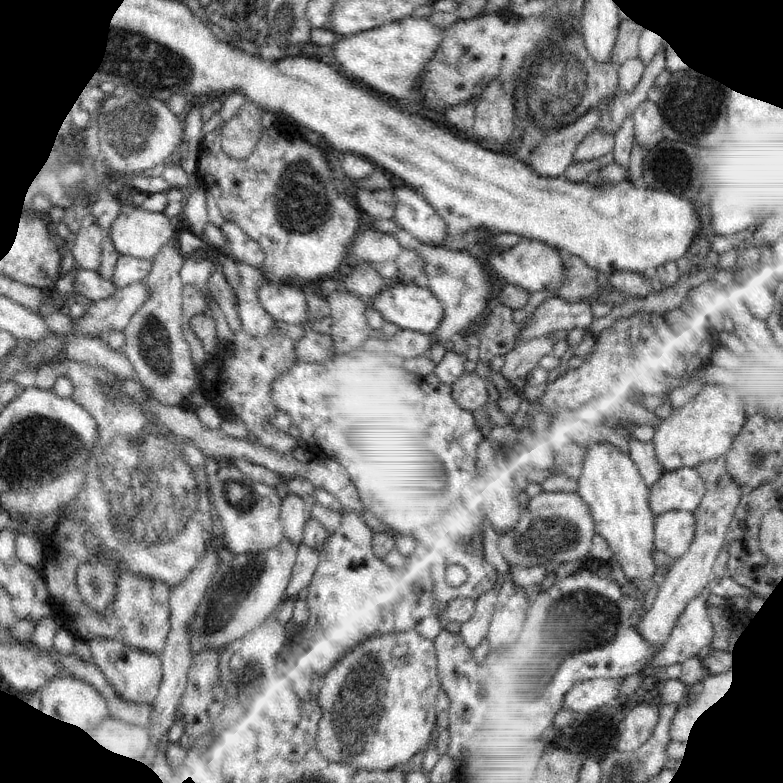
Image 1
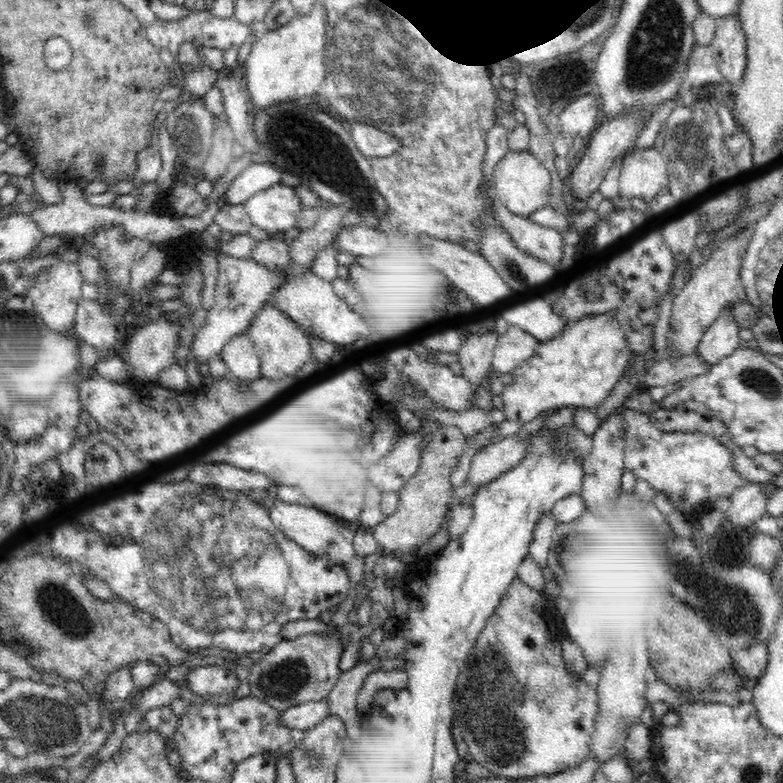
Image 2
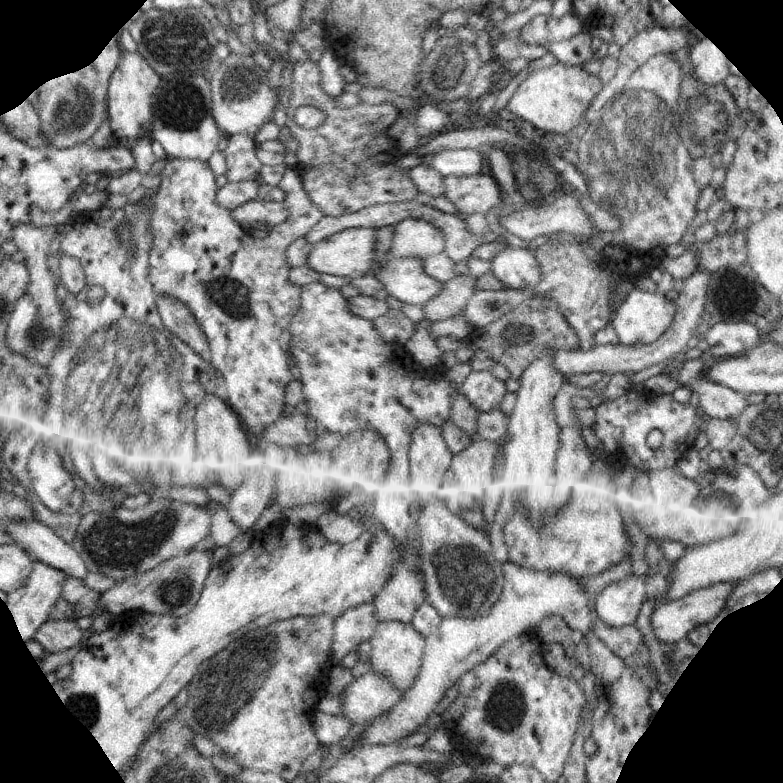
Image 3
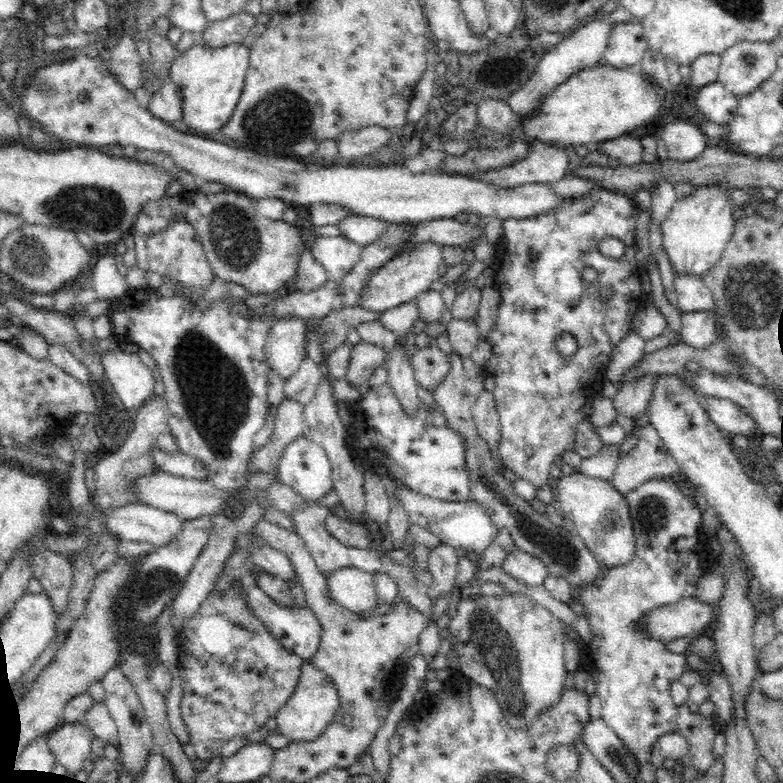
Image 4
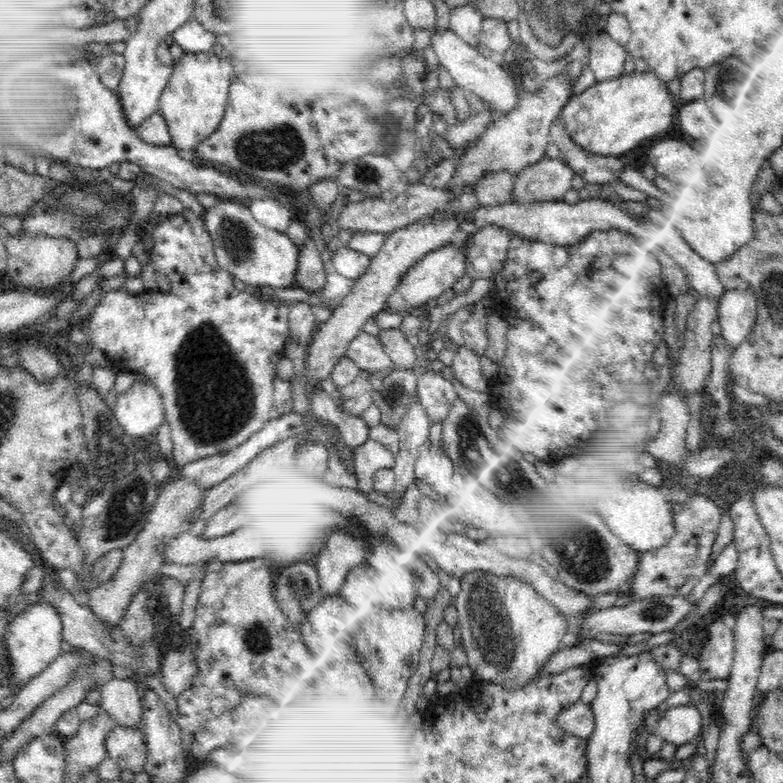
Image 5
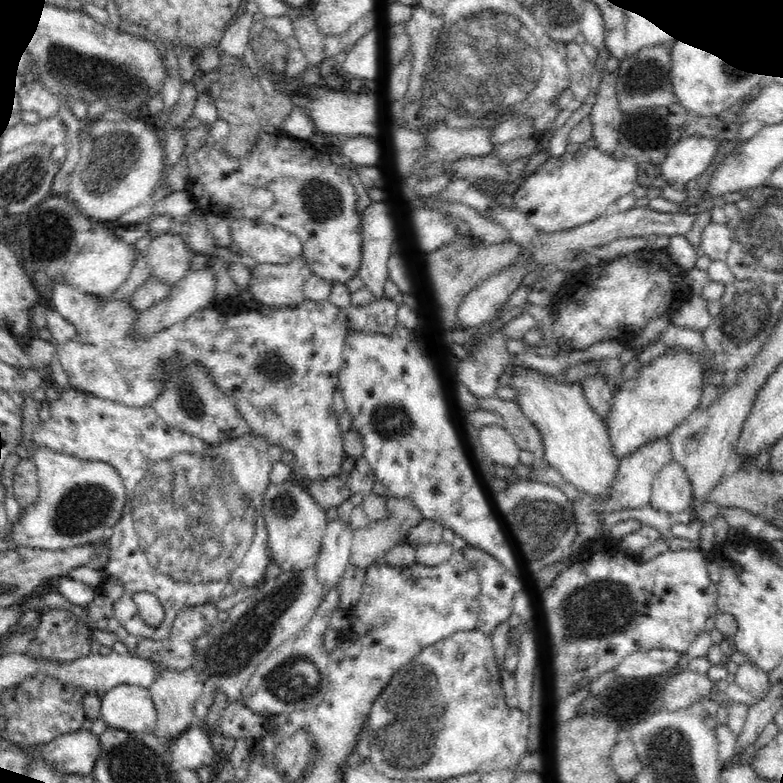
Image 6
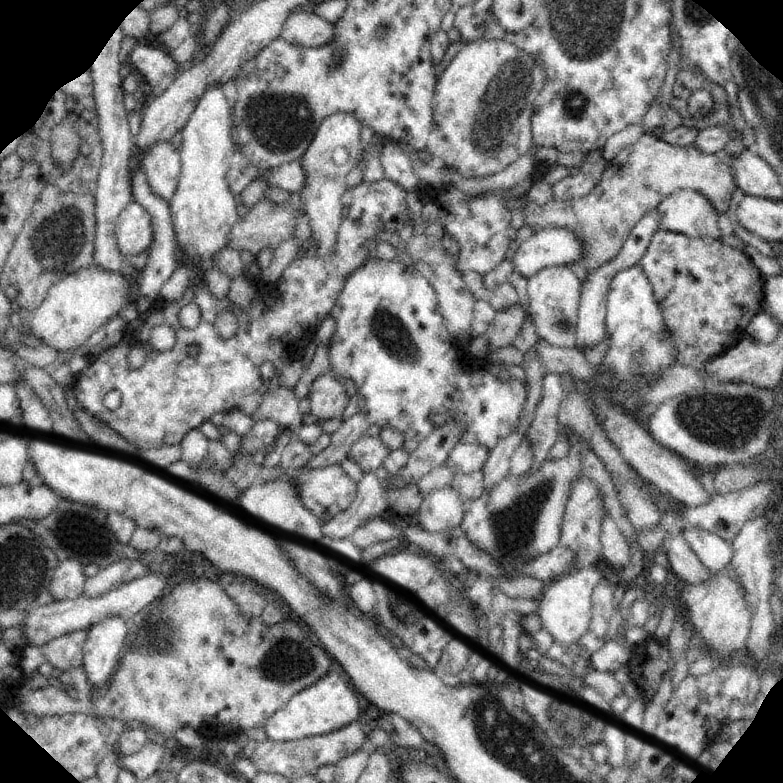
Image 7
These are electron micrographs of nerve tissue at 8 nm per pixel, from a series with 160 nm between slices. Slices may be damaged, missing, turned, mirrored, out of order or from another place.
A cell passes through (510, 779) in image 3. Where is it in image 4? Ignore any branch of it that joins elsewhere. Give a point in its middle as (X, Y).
(687, 618)

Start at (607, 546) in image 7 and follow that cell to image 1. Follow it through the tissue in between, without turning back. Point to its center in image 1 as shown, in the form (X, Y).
(88, 284)

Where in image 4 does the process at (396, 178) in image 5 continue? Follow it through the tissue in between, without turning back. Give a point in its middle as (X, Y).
(369, 141)

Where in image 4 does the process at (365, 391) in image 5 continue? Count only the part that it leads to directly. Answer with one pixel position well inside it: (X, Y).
(366, 359)

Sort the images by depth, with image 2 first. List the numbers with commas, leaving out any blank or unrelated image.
2, 3, 6, 1, 7, 4, 5

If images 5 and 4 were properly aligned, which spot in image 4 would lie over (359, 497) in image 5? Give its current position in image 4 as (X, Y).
(354, 509)

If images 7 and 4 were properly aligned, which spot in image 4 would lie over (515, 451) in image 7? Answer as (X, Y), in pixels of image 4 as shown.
(263, 440)

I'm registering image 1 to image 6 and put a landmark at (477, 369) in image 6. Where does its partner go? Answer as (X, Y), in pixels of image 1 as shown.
(522, 399)

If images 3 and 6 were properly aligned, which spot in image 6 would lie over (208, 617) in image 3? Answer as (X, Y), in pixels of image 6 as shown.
(343, 690)

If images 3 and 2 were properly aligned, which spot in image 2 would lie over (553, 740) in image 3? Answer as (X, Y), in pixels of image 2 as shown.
(730, 463)

